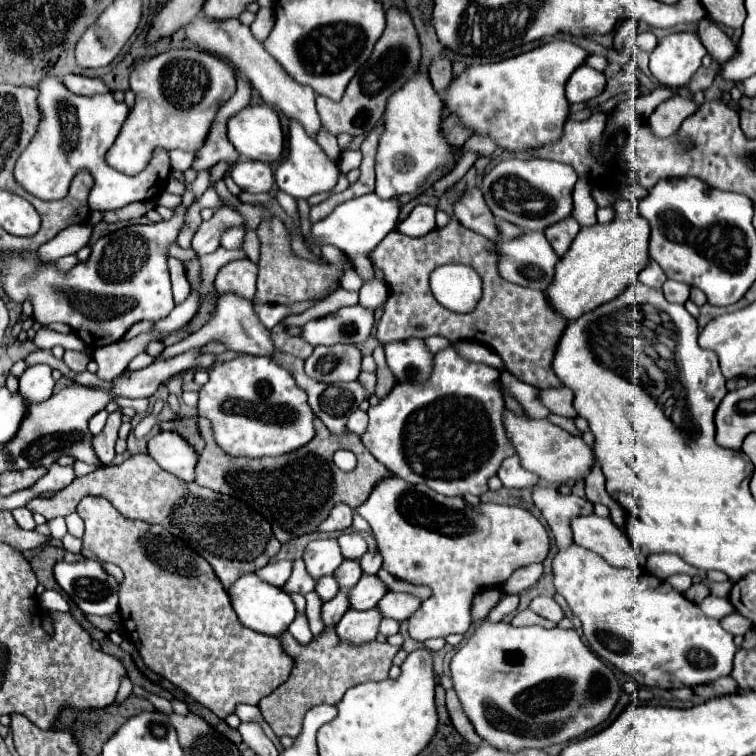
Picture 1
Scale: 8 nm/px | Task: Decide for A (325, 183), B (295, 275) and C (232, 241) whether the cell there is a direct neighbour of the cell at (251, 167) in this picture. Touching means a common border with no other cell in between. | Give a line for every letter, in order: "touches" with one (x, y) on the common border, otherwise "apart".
A: touches (274, 179)
B: apart
C: apart

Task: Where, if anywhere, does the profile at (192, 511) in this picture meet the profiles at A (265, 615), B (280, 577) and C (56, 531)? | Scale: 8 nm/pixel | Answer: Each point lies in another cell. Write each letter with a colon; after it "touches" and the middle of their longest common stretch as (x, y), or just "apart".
A: touches (239, 578)
B: touches (264, 565)
C: touches (56, 517)

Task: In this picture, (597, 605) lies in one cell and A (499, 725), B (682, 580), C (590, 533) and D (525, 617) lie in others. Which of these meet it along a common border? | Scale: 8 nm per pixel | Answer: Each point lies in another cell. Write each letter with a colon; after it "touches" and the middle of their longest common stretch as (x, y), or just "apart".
A: touches (596, 653)
B: touches (675, 588)
C: touches (605, 560)
D: apart

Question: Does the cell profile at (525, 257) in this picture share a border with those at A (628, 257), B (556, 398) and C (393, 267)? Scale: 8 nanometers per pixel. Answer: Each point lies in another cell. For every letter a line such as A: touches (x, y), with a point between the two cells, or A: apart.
A: touches (554, 273)
B: apart
C: touches (512, 281)

